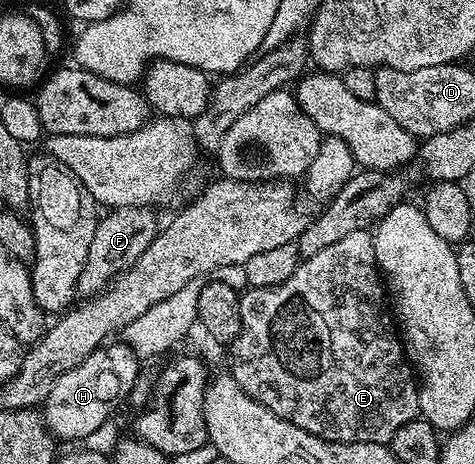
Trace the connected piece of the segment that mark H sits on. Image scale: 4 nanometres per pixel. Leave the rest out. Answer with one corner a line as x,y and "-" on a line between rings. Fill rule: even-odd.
123,341
111,343
99,347
94,353
90,353
90,357
86,357
86,361
62,373
62,377
54,381
54,389
50,389
50,393
45,397
42,404
44,423
57,440
91,440
102,423
116,415
114,413
120,399
127,400
136,388
136,381
142,375
141,356

